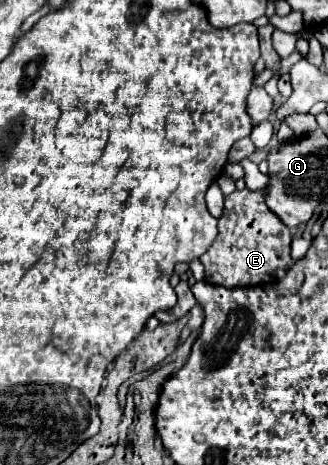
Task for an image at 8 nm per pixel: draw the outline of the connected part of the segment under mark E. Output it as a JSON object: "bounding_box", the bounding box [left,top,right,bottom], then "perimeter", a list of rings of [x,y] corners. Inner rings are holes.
{"bounding_box":[201,191,293,287],"perimeter":[[[233,191],[225,197],[225,209],[219,217],[219,235],[201,257],[205,267],[205,281],[221,287],[251,287],[269,281],[277,281],[293,265],[289,255],[291,229],[281,223],[281,219],[269,211],[265,203],[267,191]]]}

